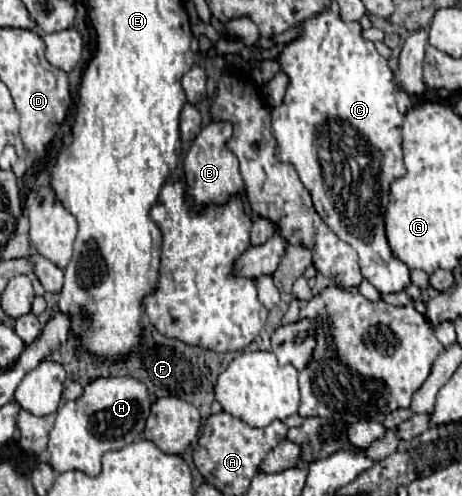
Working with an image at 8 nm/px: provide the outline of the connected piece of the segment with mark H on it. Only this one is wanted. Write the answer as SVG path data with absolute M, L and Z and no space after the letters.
M109 376L89 382L83 386L83 394L77 400L67 402L57 412L57 420L49 434L49 464L57 472L81 470L89 476L97 476L105 452L119 450L141 438L149 410L151 394L147 386L133 376Z

